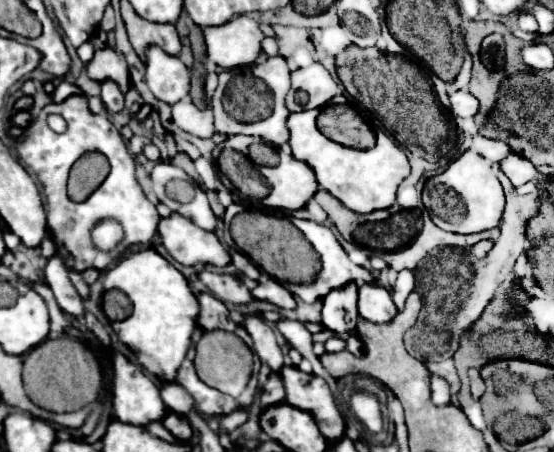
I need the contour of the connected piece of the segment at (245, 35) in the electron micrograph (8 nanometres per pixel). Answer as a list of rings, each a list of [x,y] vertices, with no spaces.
[[[237,16],[221,26],[207,26],[203,28],[203,36],[207,44],[207,60],[227,70],[253,64],[263,40],[257,22],[247,16]]]

